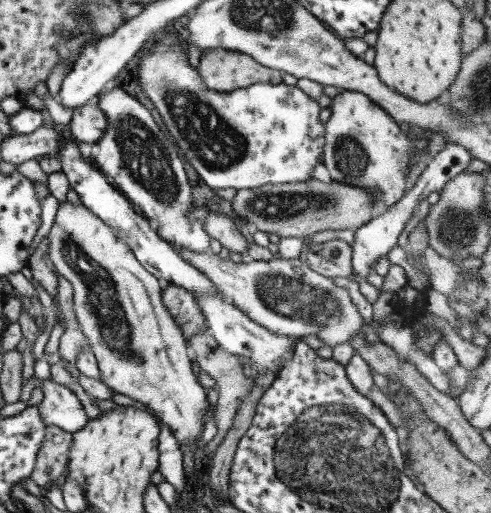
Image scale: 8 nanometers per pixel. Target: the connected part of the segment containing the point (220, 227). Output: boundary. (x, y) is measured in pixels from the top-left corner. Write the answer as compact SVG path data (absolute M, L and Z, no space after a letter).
M208 209L207 215L202 220L202 226L204 226L205 234L215 238L223 248L245 256L244 252L247 250L245 238L239 233L229 217Z

